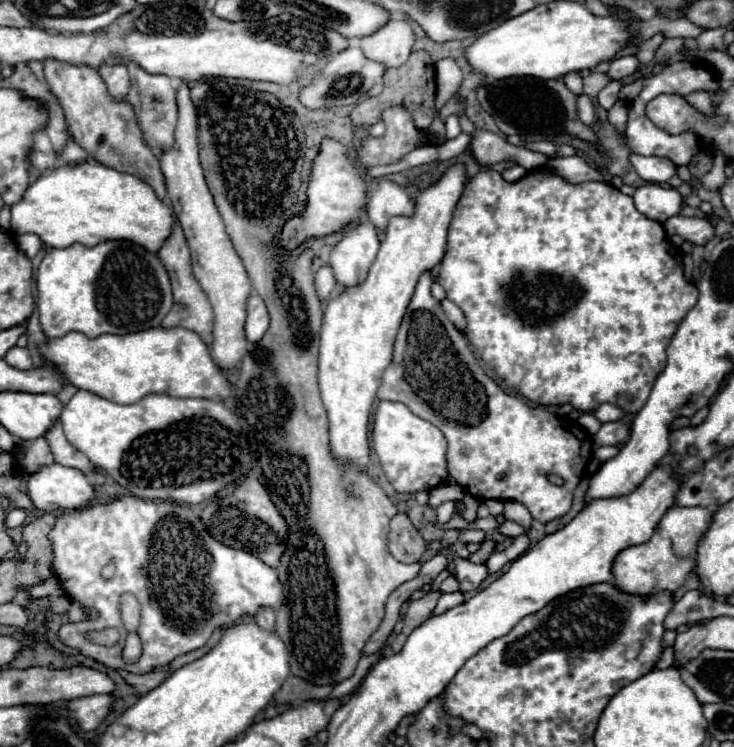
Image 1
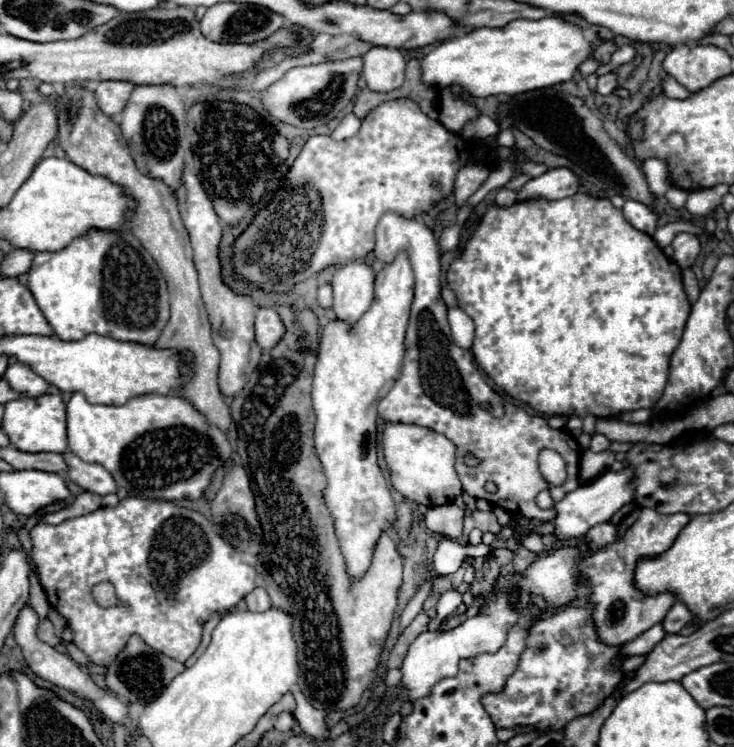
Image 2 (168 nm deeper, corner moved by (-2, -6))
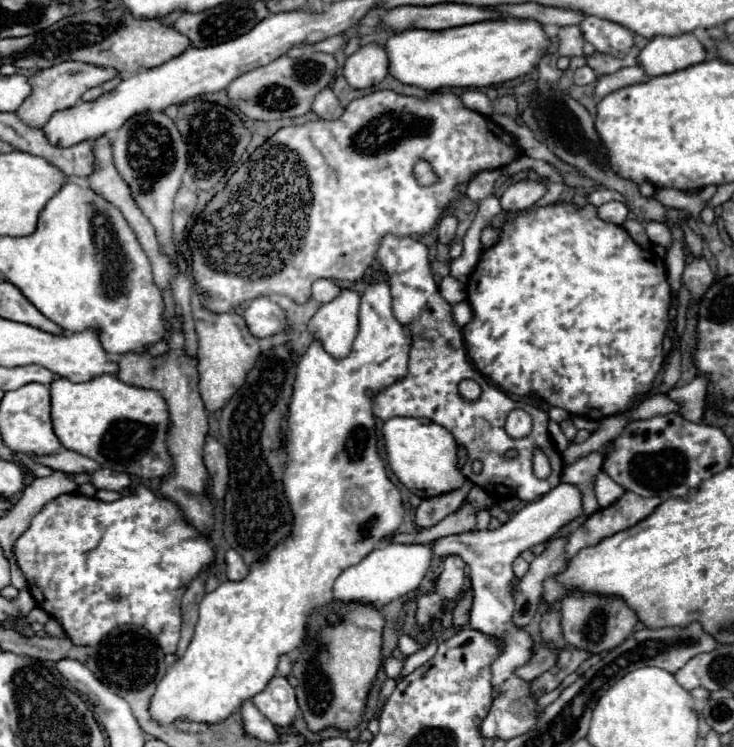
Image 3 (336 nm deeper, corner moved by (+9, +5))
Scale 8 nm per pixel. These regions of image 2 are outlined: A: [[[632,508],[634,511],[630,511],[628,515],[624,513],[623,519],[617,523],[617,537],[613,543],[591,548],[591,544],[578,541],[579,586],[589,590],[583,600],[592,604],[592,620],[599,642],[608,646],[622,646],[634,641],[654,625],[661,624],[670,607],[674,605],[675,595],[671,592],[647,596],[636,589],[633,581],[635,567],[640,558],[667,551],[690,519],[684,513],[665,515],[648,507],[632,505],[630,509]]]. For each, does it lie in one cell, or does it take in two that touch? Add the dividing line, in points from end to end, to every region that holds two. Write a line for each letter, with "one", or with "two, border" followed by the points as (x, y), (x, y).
A: one

